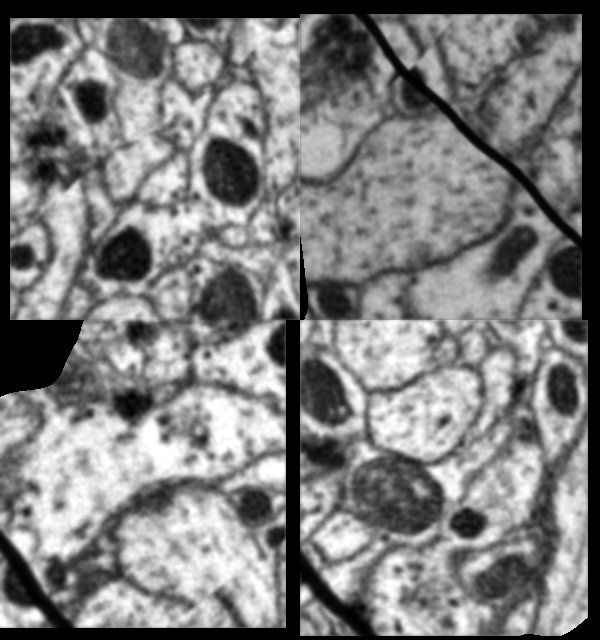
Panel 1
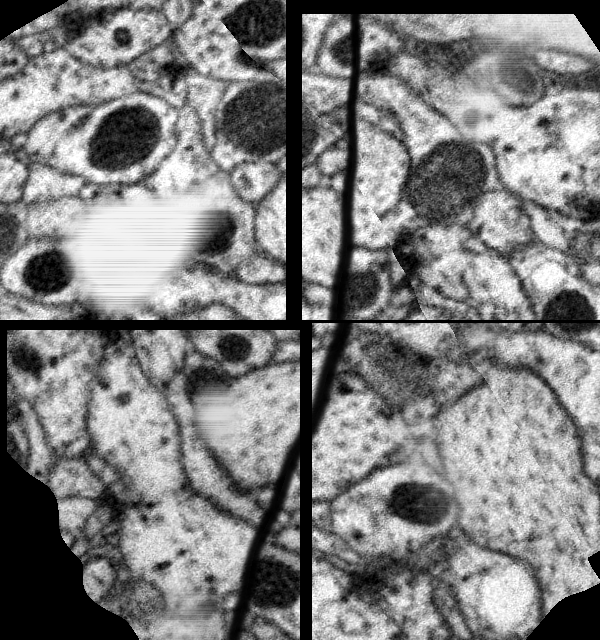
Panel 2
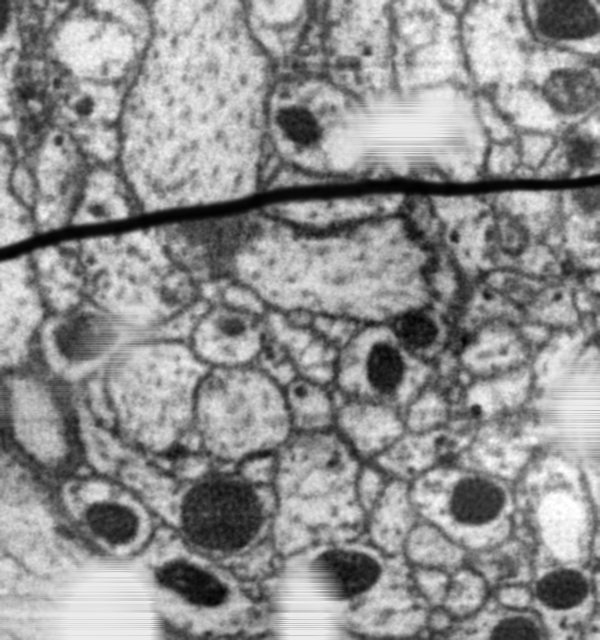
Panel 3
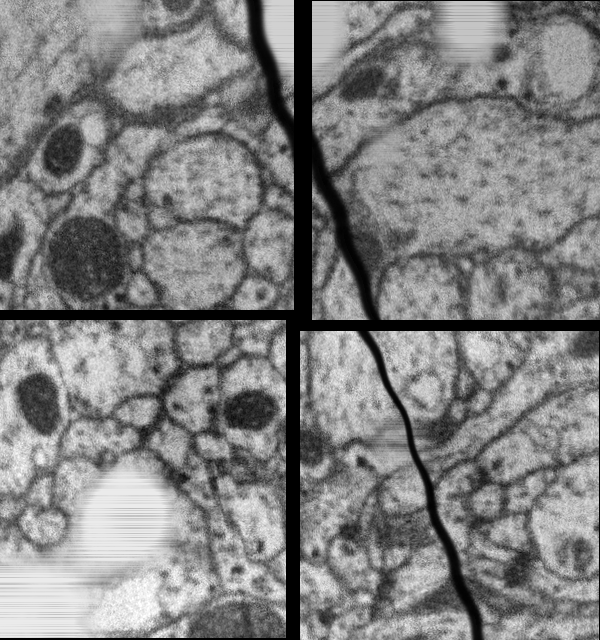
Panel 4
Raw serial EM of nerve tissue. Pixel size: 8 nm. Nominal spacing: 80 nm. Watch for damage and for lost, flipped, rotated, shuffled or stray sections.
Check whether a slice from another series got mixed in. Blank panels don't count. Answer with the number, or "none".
none

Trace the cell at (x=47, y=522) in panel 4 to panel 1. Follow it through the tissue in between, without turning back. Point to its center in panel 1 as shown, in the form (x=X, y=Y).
(x=197, y=62)

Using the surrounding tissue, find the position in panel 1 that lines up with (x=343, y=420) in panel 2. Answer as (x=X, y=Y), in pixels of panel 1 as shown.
(x=490, y=36)

